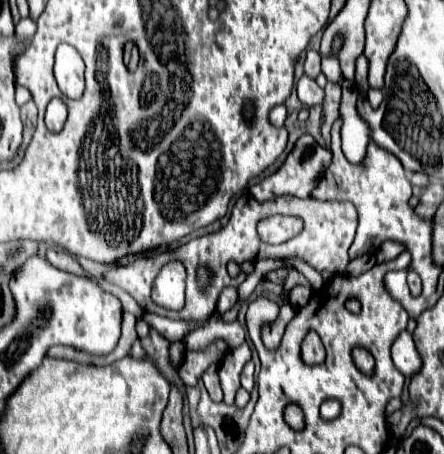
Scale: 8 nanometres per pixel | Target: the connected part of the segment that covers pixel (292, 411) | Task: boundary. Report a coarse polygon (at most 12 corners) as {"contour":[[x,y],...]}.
{"contour":[[298,406],[286,408],[286,422],[302,428],[304,418]]}

